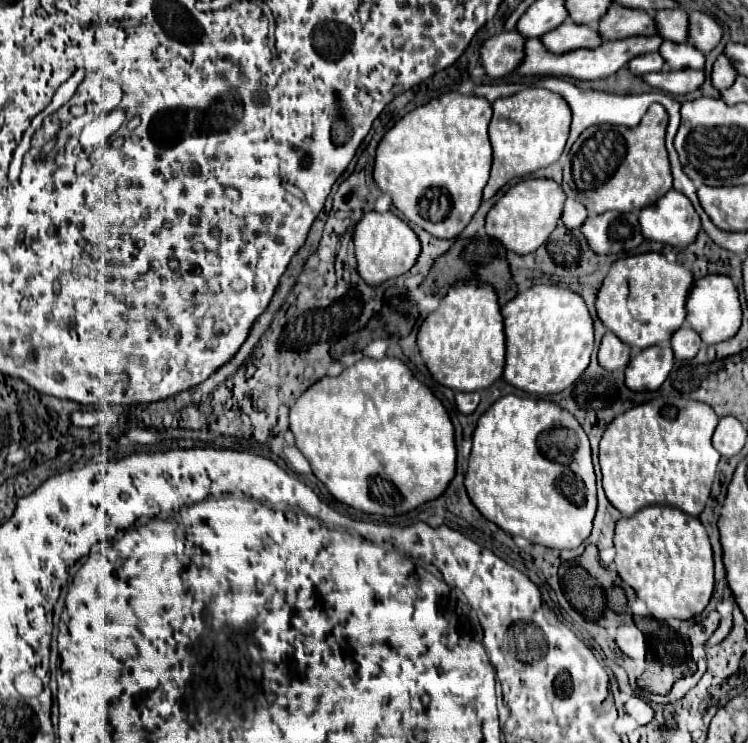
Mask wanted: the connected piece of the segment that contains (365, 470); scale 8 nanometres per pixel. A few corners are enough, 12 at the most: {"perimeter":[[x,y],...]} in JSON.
{"perimeter":[[400,359],[290,407],[338,501],[404,515],[456,471],[452,421]]}

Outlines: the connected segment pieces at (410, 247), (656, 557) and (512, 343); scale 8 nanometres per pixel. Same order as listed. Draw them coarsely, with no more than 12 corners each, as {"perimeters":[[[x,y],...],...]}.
{"perimeters":[[[394,213],[354,227],[358,273],[368,285],[406,273],[420,255]],[[668,505],[614,529],[616,569],[654,619],[714,589],[708,533]],[[536,285],[502,307],[502,379],[560,393],[588,367],[580,295]]]}

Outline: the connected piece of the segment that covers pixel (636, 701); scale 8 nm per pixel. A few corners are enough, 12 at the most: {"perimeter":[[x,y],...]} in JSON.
{"perimeter":[[640,697],[628,699],[624,709],[640,725],[650,723],[652,709]]}

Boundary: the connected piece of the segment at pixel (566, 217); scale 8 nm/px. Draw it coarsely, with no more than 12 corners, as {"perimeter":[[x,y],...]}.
{"perimeter":[[568,199],[560,221],[578,229],[588,211],[582,203]]}

